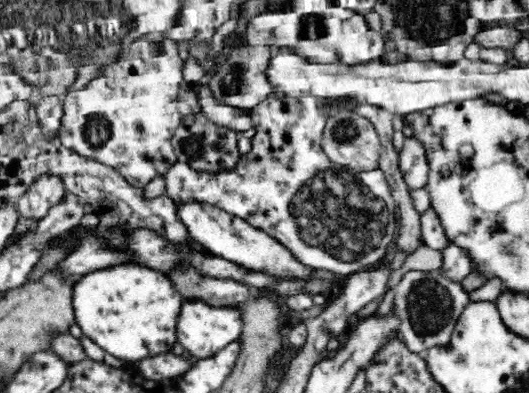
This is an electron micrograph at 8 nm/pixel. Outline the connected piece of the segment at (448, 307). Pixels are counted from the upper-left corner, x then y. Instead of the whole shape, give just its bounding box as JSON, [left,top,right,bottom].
[394,269,469,355]

